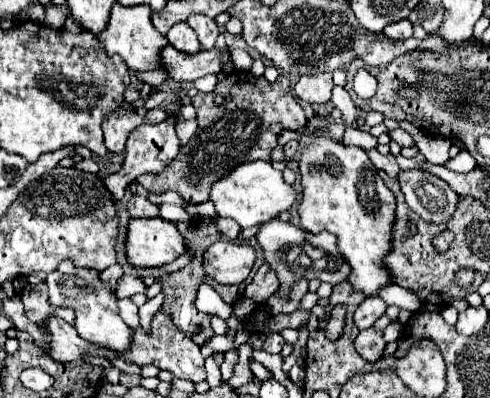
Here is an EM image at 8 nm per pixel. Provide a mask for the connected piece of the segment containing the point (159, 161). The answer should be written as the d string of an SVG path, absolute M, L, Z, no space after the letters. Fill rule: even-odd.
M167 116L163 122L137 126L137 128L129 134L129 138L127 138L127 148L125 148L125 150L127 150L127 152L125 152L127 156L125 156L125 162L123 162L121 172L103 178L103 184L105 184L105 188L111 192L111 200L113 200L113 202L119 202L119 200L123 198L125 186L131 184L137 176L161 172L161 170L165 168L165 164L169 164L169 162L177 156L177 152L179 152L179 138L177 138L177 134L175 134L175 118L173 118L173 116Z

